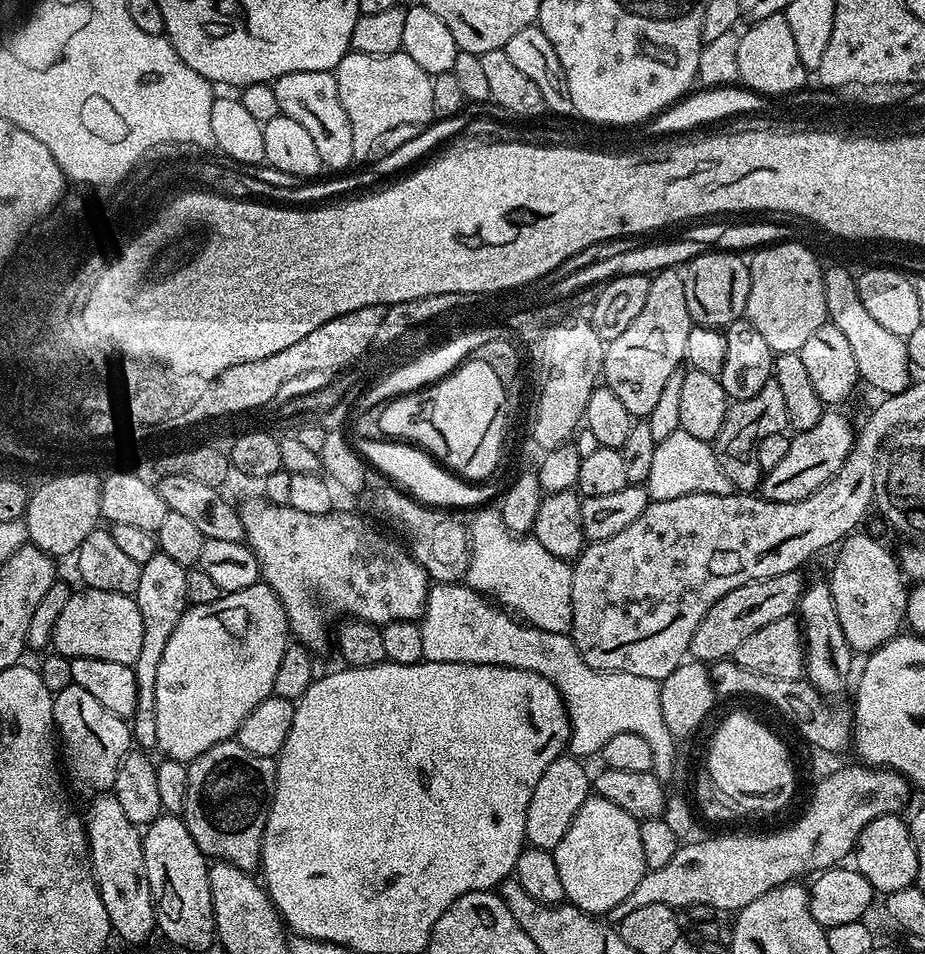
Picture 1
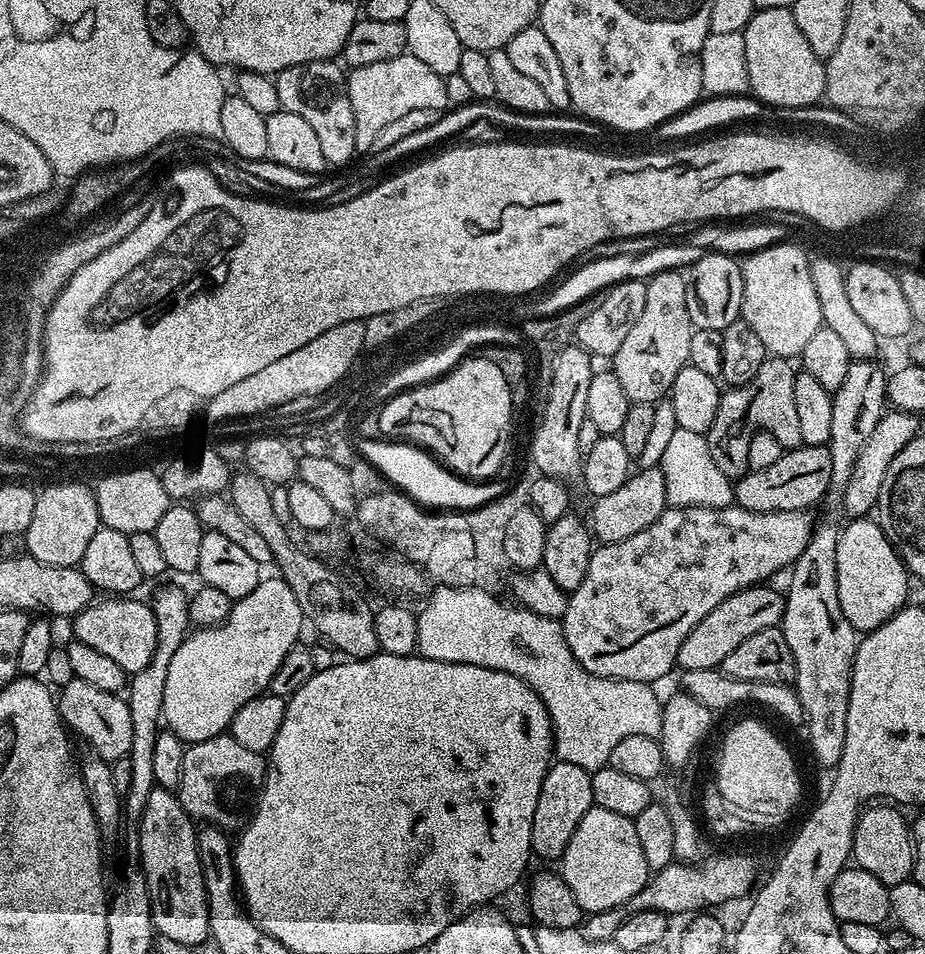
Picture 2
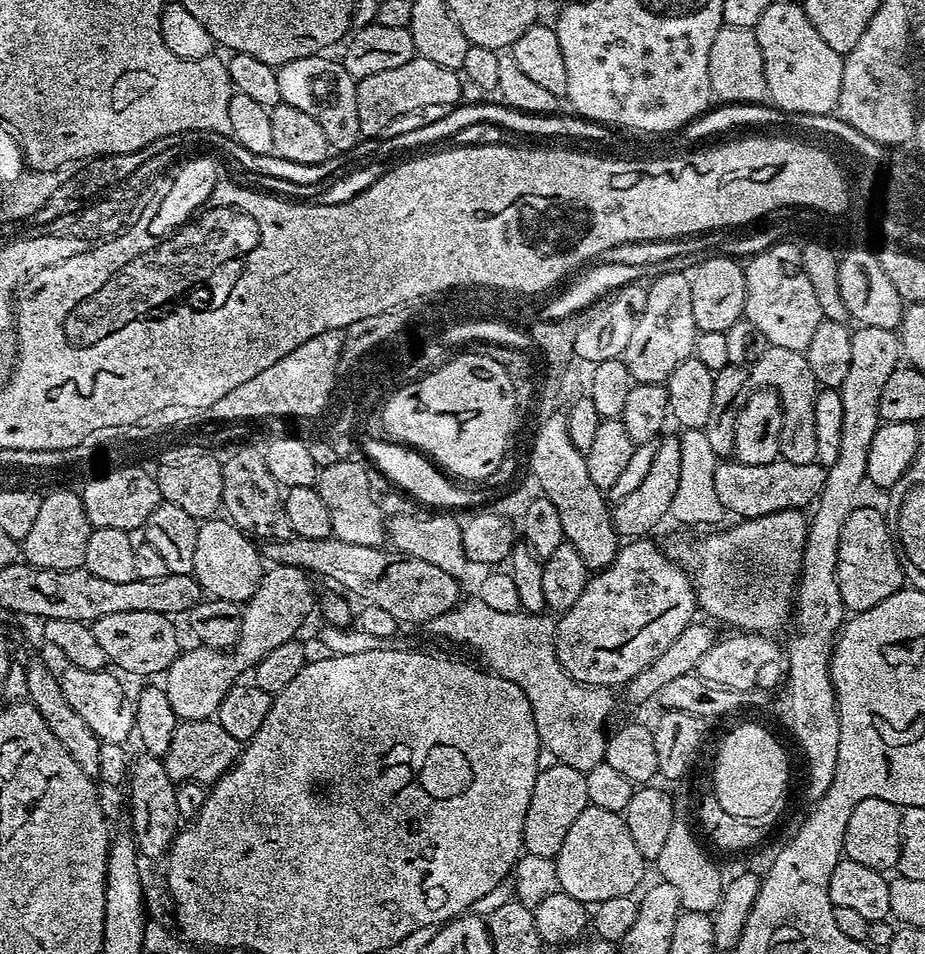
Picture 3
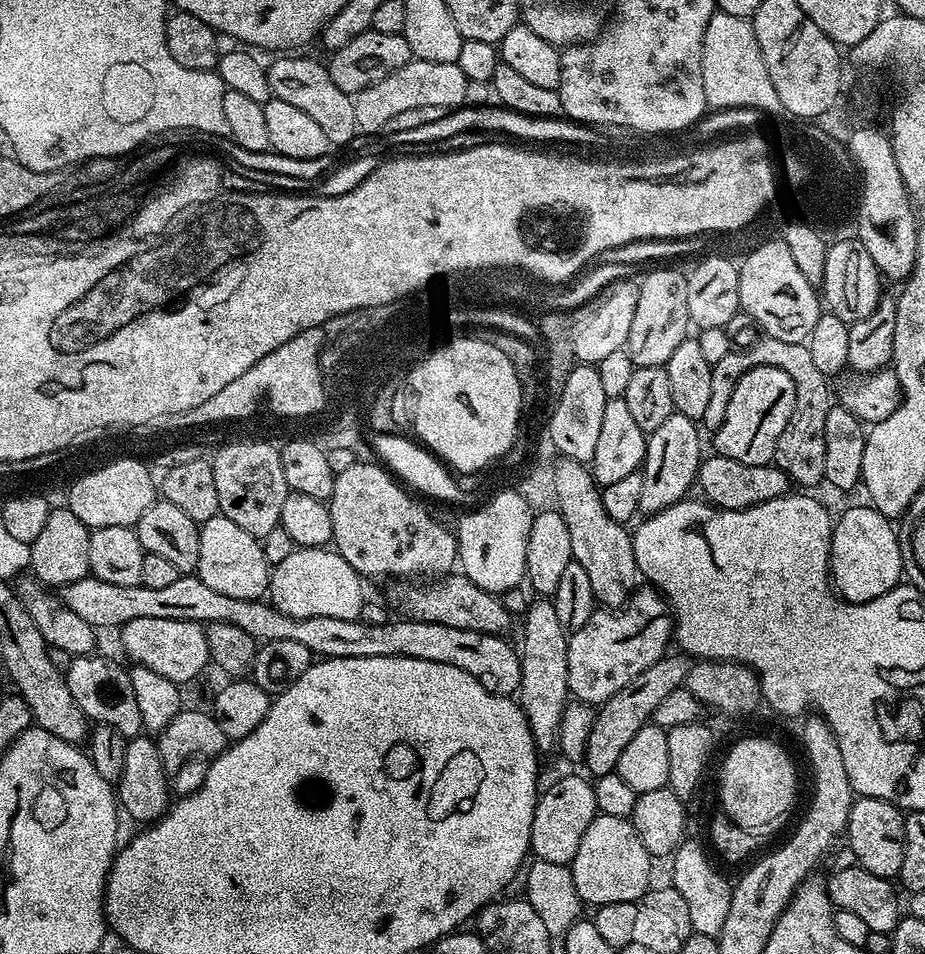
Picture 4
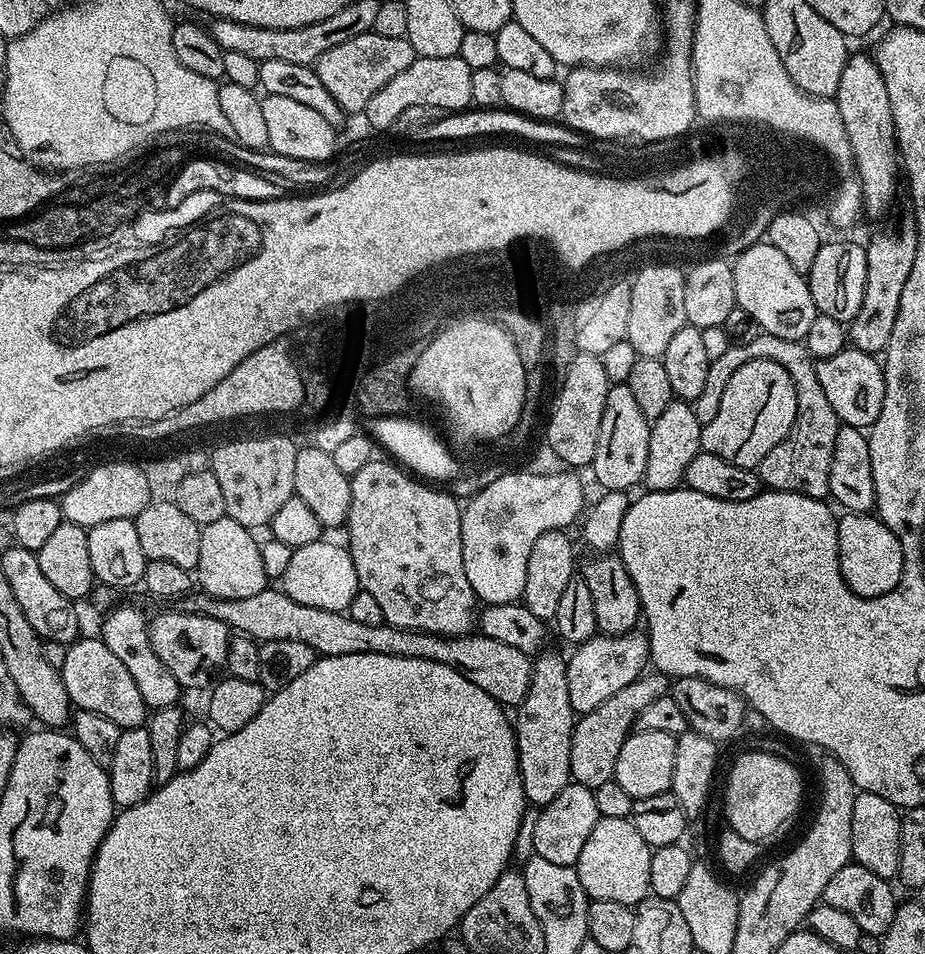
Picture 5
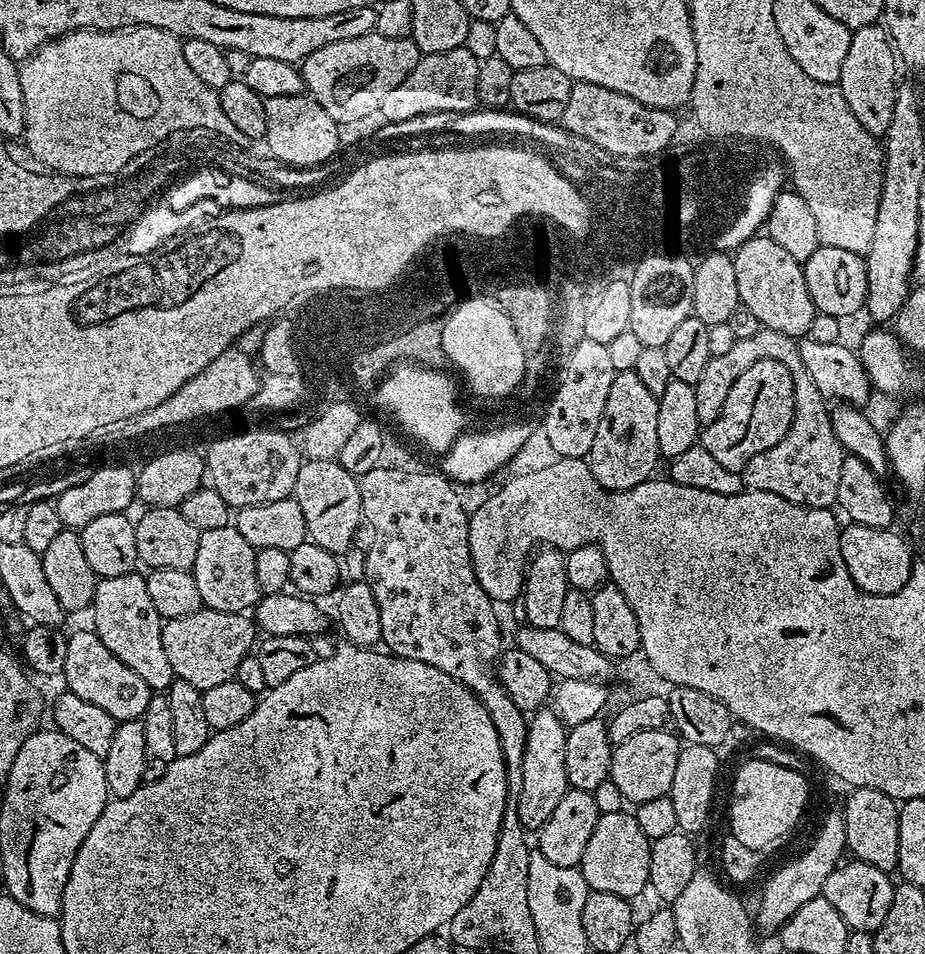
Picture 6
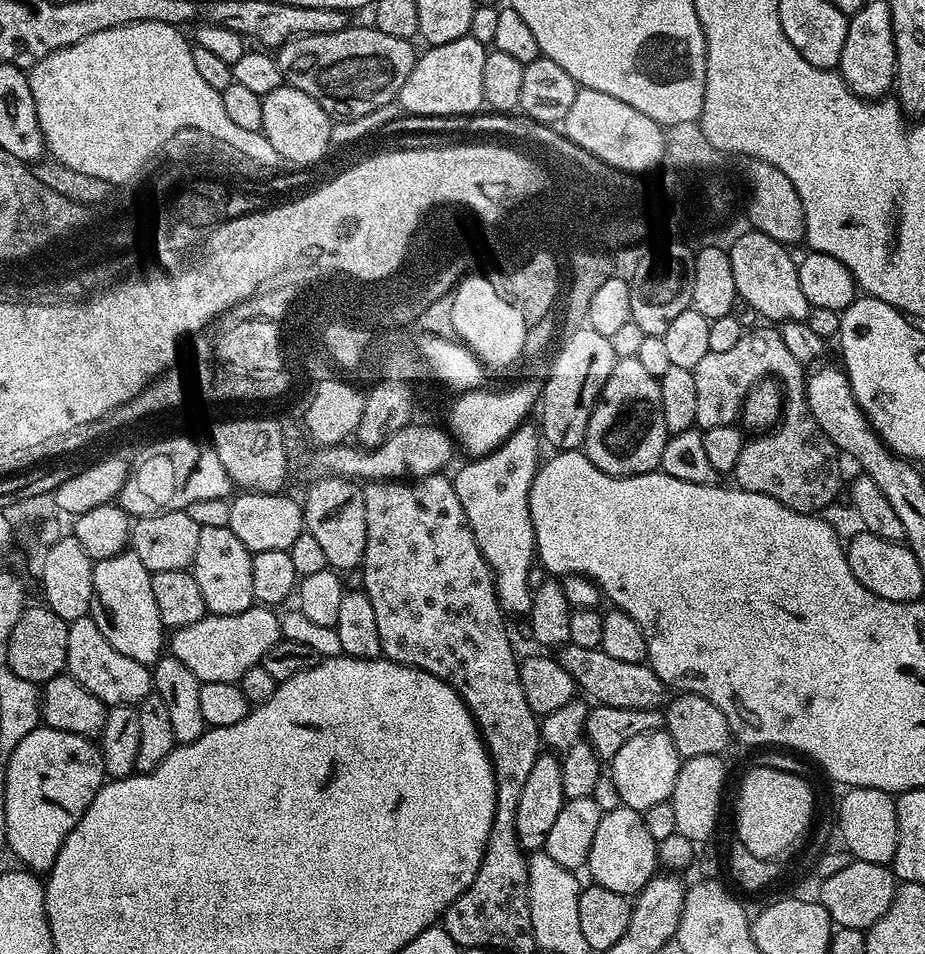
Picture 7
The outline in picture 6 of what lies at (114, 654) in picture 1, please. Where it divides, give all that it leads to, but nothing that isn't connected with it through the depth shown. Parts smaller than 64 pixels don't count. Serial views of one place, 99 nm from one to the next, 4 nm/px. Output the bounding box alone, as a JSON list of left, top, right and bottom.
[162,607,258,690]

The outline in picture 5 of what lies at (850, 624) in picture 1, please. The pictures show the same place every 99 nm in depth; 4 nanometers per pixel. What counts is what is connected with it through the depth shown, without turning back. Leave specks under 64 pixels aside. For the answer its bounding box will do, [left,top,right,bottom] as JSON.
[836,511,904,596]

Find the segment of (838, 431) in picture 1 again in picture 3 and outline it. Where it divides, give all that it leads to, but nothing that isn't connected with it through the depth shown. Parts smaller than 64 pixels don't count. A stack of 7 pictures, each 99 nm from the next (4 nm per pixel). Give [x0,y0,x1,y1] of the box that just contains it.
[714,458,825,520]

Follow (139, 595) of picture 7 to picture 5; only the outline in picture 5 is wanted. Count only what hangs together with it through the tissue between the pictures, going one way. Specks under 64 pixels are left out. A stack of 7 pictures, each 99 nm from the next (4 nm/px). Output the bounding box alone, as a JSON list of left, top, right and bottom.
[98,604,182,710]

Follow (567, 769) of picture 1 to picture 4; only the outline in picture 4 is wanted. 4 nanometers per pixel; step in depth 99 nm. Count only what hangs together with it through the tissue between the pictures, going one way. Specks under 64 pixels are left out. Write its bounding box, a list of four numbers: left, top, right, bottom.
[530,776,597,865]

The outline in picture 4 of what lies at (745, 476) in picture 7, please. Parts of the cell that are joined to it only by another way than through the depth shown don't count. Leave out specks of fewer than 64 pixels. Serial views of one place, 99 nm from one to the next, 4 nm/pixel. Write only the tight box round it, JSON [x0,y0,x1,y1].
[712,335,834,486]

